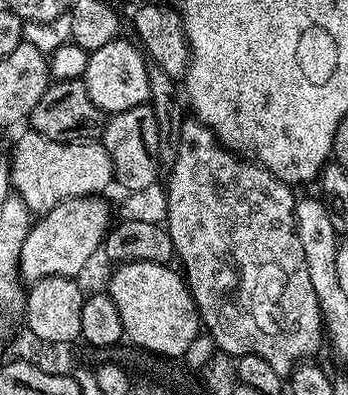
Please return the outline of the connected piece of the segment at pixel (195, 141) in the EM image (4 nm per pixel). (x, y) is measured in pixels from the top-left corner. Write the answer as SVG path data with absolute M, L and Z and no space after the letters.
M185 118L181 121L181 129L179 134L175 137L175 151L173 154L173 159L167 168L167 176L169 172L169 189L165 192L165 217L163 217L163 223L166 228L169 229L171 234L171 242L173 243L173 250L176 259L179 261L181 259L180 267L183 269L183 275L189 286L189 293L193 296L193 301L197 303L197 313L201 316L201 322L204 331L209 332L211 339L217 343L216 347L222 352L229 353L230 356L236 358L238 356L246 356L247 354L255 354L259 358L264 358L266 362L269 363L275 370L275 374L279 374L283 378L288 377L289 373L297 367L298 364L308 361L309 356L313 351L316 350L320 344L323 344L323 325L321 322L321 311L319 310L319 302L315 298L315 286L311 286L311 274L307 274L307 258L303 258L303 242L299 242L299 234L297 233L297 227L295 226L295 206L297 205L297 200L295 195L293 196L294 189L290 185L283 183L279 178L275 178L275 174L271 174L269 169L264 168L259 163L254 162L252 159L239 156L236 152L232 152L229 148L225 147L224 144L220 144L217 140L217 136L206 124L201 123L200 120L196 118Z

